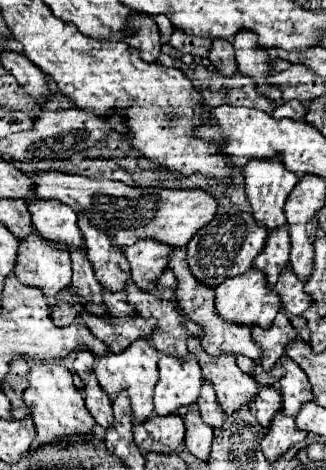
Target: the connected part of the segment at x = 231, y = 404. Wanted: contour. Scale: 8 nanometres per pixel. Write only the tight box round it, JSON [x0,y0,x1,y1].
[188,336,258,414]

